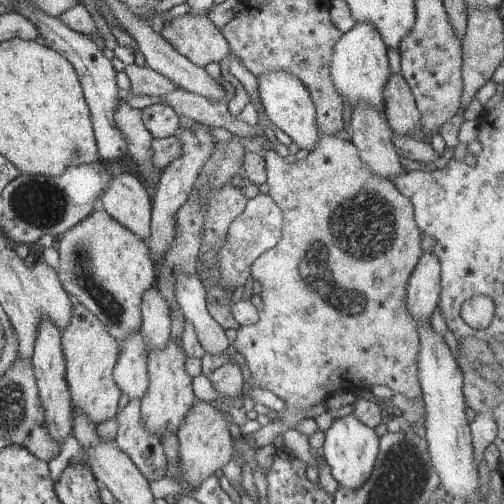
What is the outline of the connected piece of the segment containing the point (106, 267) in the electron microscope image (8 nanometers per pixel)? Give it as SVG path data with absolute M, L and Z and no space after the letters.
M93 210L82 222L56 240L60 258L59 281L64 290L94 312L110 336L122 343L142 324L142 302L146 290L158 281L147 243L124 228L104 210Z

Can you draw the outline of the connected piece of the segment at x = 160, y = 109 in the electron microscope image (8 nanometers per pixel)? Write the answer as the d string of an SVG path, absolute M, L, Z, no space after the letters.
M165 102L144 107L141 112L144 126L155 138L174 136L180 128L179 116Z

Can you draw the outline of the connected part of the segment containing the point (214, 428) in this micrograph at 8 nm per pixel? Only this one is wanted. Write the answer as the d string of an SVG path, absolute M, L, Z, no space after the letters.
M199 401L188 410L182 426L177 430L180 442L178 464L180 464L180 476L185 484L197 489L204 479L214 475L216 470L233 458L233 438L228 432L228 422L230 422L228 414L220 412L216 406L212 406L212 402Z

